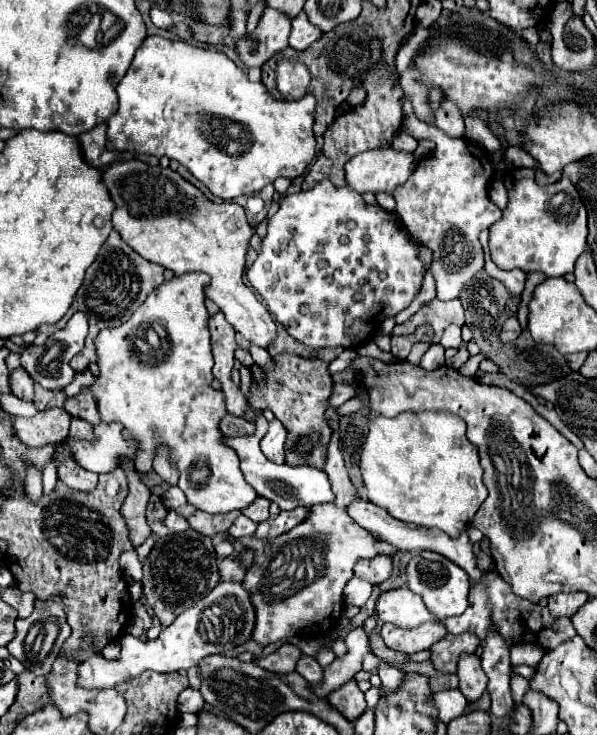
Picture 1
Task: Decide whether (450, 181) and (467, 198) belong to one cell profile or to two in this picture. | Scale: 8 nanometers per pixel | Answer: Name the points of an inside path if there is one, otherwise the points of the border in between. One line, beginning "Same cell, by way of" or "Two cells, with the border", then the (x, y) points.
Same cell, by way of (458, 191)

